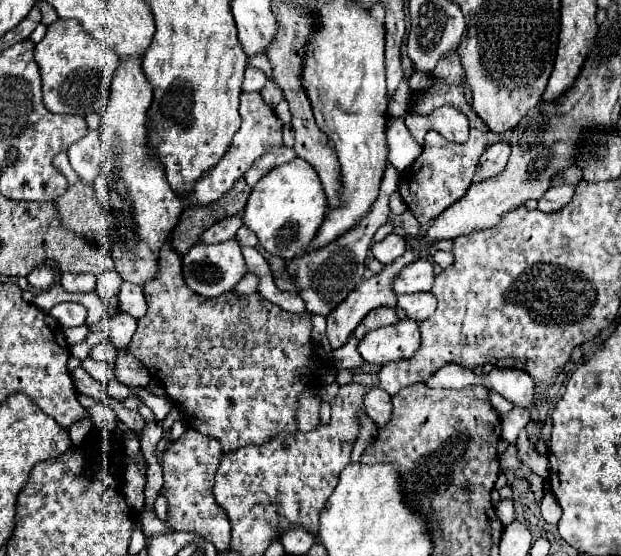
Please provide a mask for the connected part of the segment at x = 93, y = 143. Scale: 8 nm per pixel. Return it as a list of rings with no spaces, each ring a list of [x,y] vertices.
[[[89,130],[85,138],[81,138],[69,148],[71,168],[77,172],[79,178],[83,178],[89,184],[93,184],[97,174],[101,172],[103,160],[105,152],[99,138],[99,130]]]

